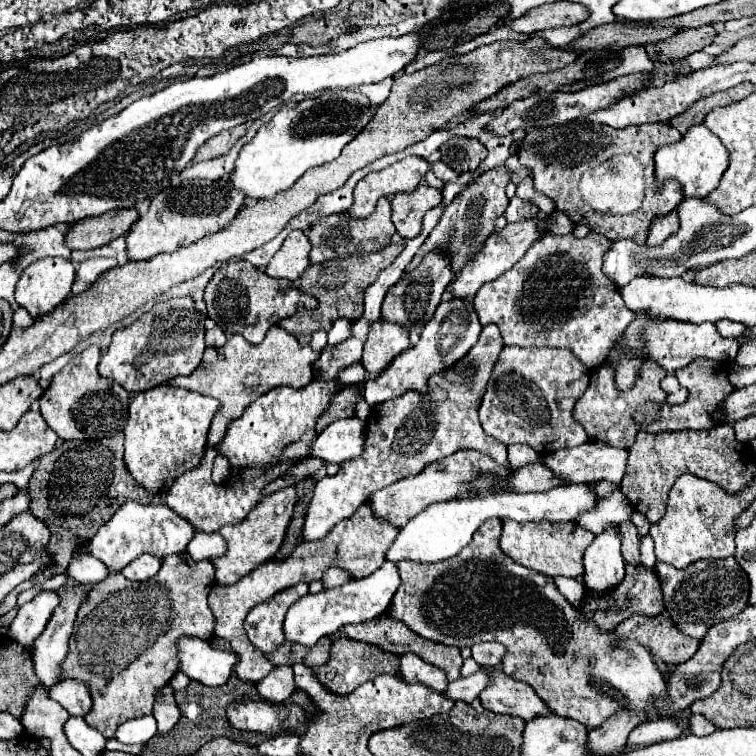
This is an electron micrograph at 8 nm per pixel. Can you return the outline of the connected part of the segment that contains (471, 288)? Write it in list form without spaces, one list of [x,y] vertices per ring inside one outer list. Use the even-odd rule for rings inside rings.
[[[534,217],[534,219],[526,219],[526,221],[520,221],[520,223],[508,223],[504,229],[500,229],[498,233],[492,233],[484,247],[472,257],[472,263],[468,263],[468,267],[464,267],[464,271],[460,271],[456,275],[456,279],[452,281],[452,297],[456,299],[472,299],[476,295],[476,291],[488,283],[488,281],[494,281],[498,279],[504,271],[508,271],[526,251],[528,247],[538,241],[544,231],[538,227],[538,219],[540,217]]]

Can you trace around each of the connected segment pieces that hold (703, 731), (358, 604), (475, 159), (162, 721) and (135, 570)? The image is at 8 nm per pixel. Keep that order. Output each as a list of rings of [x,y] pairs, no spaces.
[[[692,715],[690,723],[688,723],[688,729],[690,729],[690,733],[694,733],[698,737],[704,737],[704,735],[710,735],[710,733],[716,731],[716,727],[706,717],[702,717],[702,715]]]
[[[386,561],[378,571],[374,571],[372,575],[368,575],[364,579],[350,579],[350,583],[332,587],[332,589],[322,589],[316,595],[308,593],[300,601],[296,601],[286,613],[286,621],[284,621],[286,641],[294,641],[300,645],[312,647],[312,645],[316,645],[316,641],[320,637],[330,637],[332,633],[336,633],[340,627],[344,627],[348,623],[370,621],[370,619],[382,615],[390,607],[392,595],[396,593],[398,585],[400,585],[400,577],[398,577],[396,565]]]
[[[454,137],[446,141],[440,147],[440,151],[442,151],[442,161],[458,173],[478,169],[478,165],[488,155],[486,147],[478,139],[468,139],[468,137]]]
[[[166,695],[162,701],[156,701],[152,715],[158,721],[158,733],[168,733],[180,717],[180,709],[174,695]]]
[[[140,555],[128,567],[124,567],[120,573],[130,581],[146,581],[146,579],[150,579],[150,577],[154,577],[158,573],[160,565],[162,565],[162,561],[158,557]]]

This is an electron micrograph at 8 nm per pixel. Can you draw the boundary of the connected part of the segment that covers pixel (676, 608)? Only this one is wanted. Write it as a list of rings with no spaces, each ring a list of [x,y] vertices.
[[[734,557],[722,559],[722,567],[702,559],[688,565],[686,569],[676,569],[666,563],[656,563],[654,569],[664,591],[664,615],[670,617],[674,625],[690,637],[702,639],[712,625],[738,615],[748,605],[750,583]]]

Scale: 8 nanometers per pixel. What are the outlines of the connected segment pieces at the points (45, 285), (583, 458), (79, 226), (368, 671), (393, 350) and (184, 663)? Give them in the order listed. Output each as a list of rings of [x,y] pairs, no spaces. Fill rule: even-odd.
[[[60,257],[40,259],[22,273],[16,285],[16,303],[24,307],[32,319],[44,317],[68,297],[72,281],[72,261]]]
[[[586,441],[572,449],[554,451],[552,455],[544,457],[544,463],[566,483],[598,483],[598,481],[606,479],[606,481],[620,485],[624,469],[626,469],[626,457],[628,457],[626,449],[614,449],[614,447],[610,447],[606,443],[598,443],[598,441]]]
[[[120,209],[120,211],[108,211],[98,217],[88,217],[84,221],[78,221],[72,225],[72,231],[66,235],[66,243],[70,249],[96,249],[112,239],[126,235],[130,231],[130,225],[138,219],[138,211],[132,209]]]
[[[336,639],[332,643],[332,651],[330,651],[330,659],[328,663],[320,665],[314,669],[316,679],[332,693],[336,695],[348,695],[352,693],[356,687],[360,687],[362,683],[382,675],[382,673],[390,673],[396,675],[398,673],[398,655],[388,655],[384,651],[380,651],[378,647],[372,647],[368,643],[356,643],[352,639]]]
[[[378,319],[376,323],[372,323],[372,331],[368,331],[360,363],[370,377],[376,377],[386,369],[388,361],[392,361],[398,353],[406,351],[408,347],[410,339],[406,327]]]
[[[182,637],[178,649],[180,649],[178,653],[180,672],[208,687],[224,685],[236,663],[234,653],[215,649],[208,641],[202,641],[202,639]]]

